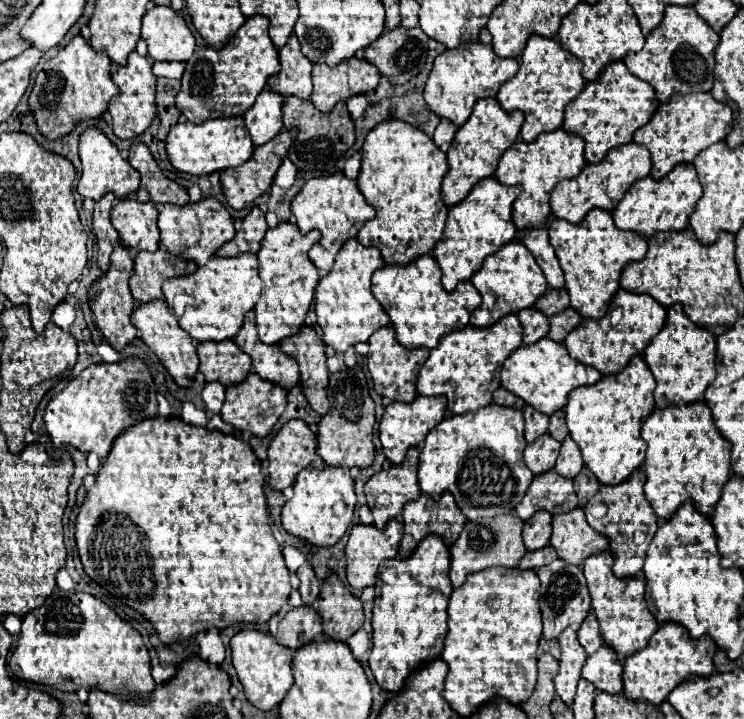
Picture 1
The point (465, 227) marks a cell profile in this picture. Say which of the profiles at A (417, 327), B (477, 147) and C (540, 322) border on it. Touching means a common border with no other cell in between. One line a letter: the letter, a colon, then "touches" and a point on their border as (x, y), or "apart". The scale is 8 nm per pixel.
A: touches (441, 275)
B: touches (471, 190)
C: apart

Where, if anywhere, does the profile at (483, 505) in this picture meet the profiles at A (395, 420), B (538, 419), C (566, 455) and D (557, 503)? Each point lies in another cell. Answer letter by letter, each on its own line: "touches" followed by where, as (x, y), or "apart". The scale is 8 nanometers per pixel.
A: touches (431, 430)
B: touches (523, 427)
C: apart
D: touches (524, 494)

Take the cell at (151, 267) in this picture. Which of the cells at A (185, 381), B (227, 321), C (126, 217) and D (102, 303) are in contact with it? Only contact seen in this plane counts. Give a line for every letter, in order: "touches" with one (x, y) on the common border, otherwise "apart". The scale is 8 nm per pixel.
A: touches (150, 302)
B: touches (175, 277)
C: touches (150, 251)
D: touches (128, 284)

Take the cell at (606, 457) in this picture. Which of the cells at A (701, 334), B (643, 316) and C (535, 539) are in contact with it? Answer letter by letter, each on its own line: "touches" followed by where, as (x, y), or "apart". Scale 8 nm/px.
A: touches (654, 379)
B: touches (623, 367)
C: apart

